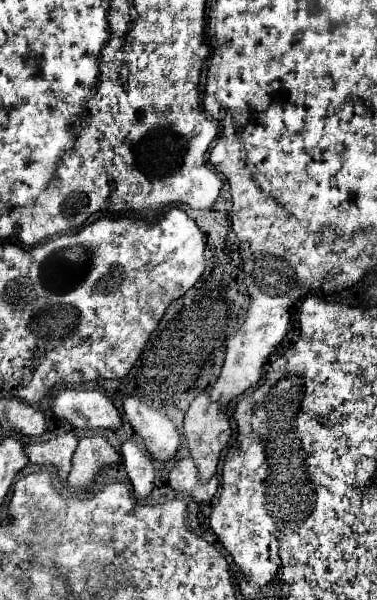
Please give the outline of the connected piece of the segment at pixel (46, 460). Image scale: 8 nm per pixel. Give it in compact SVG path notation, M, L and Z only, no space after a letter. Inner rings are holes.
M63 434L47 442L31 442L25 446L25 454L33 464L51 464L59 470L59 478L67 482L71 470L71 456L77 448L77 438L73 434Z

